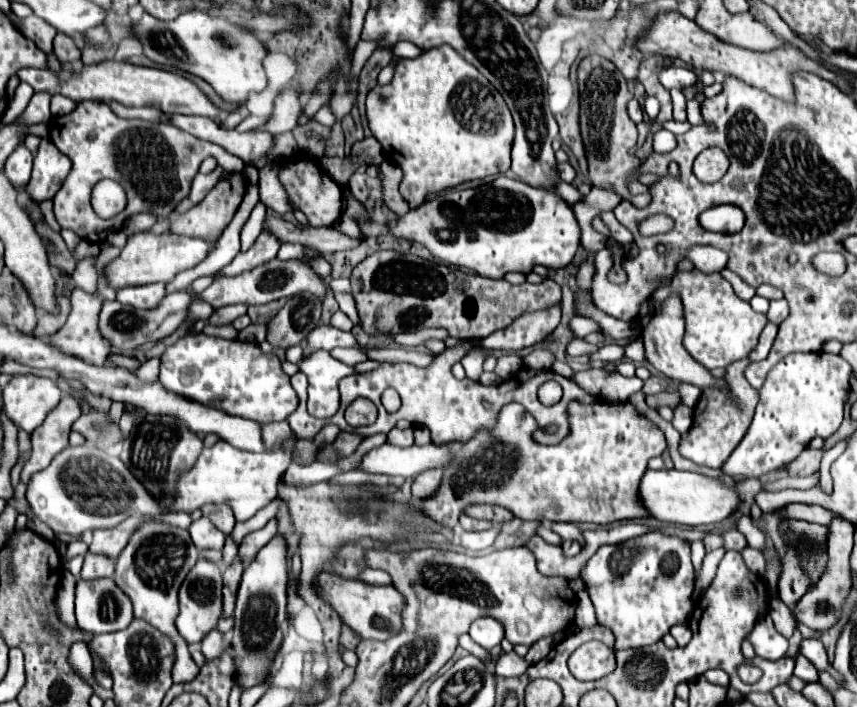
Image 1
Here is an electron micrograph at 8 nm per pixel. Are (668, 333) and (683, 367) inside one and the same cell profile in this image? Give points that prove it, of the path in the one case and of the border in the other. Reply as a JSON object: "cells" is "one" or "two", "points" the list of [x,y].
{"cells":"one","points":[[671,352]]}

